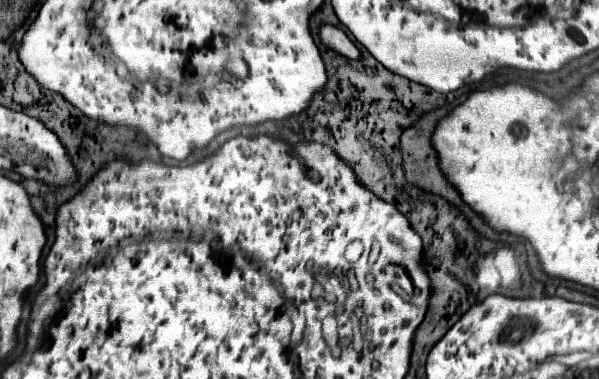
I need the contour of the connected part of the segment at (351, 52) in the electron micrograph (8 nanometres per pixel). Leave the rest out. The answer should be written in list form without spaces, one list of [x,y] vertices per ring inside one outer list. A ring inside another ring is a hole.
[[[326,24],[326,26],[320,28],[320,38],[322,38],[322,42],[324,42],[326,46],[330,46],[332,50],[344,54],[346,58],[350,58],[350,60],[360,60],[360,50],[356,48],[356,44],[354,44],[340,28]]]

